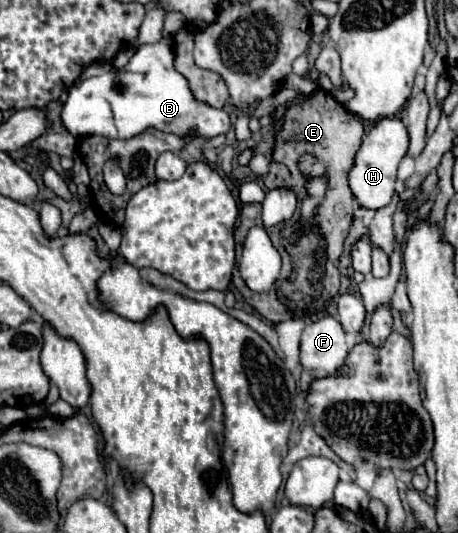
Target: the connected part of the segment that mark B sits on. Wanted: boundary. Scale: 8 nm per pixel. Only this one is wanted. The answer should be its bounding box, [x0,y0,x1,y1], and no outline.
[60,39,232,139]

